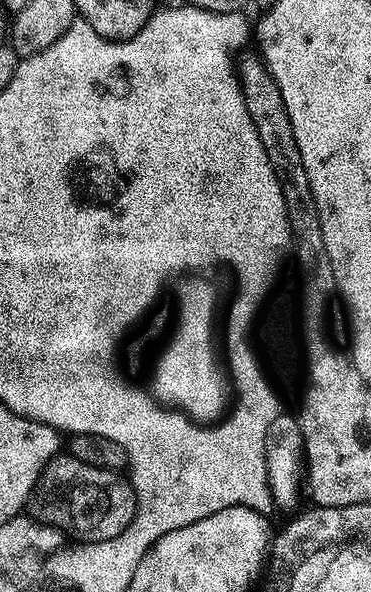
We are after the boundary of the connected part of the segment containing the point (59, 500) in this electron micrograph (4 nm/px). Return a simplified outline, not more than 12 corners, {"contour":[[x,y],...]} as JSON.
{"contour":[[69,453],[48,460],[28,507],[75,540],[124,533],[125,474]]}

